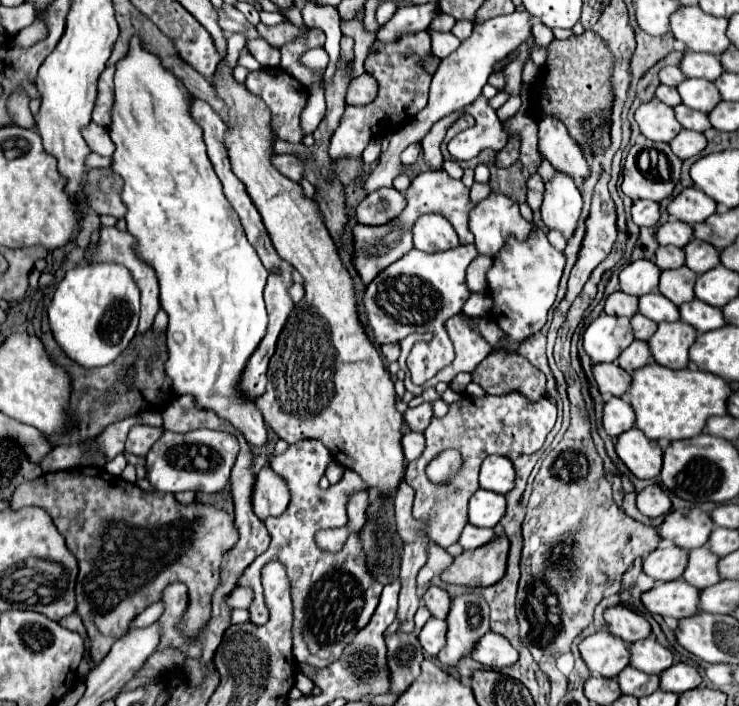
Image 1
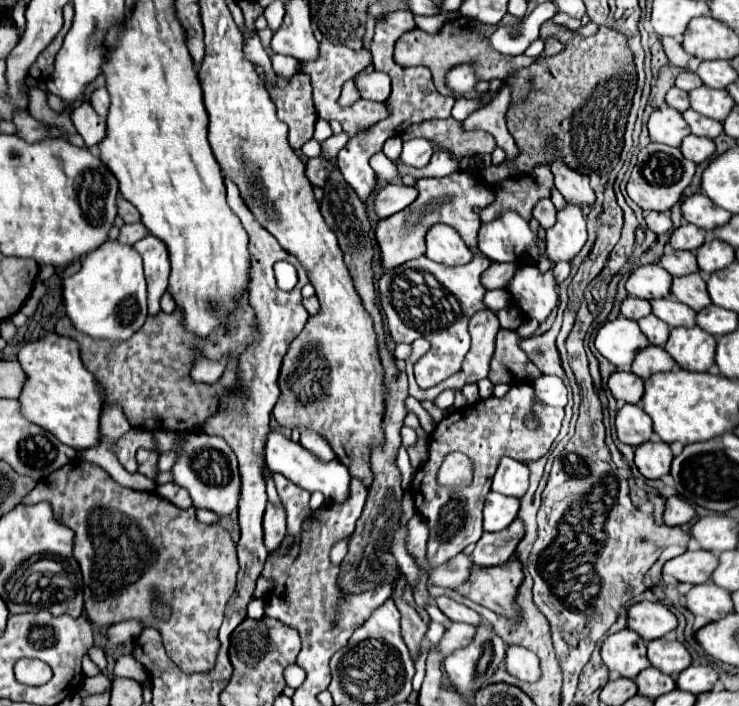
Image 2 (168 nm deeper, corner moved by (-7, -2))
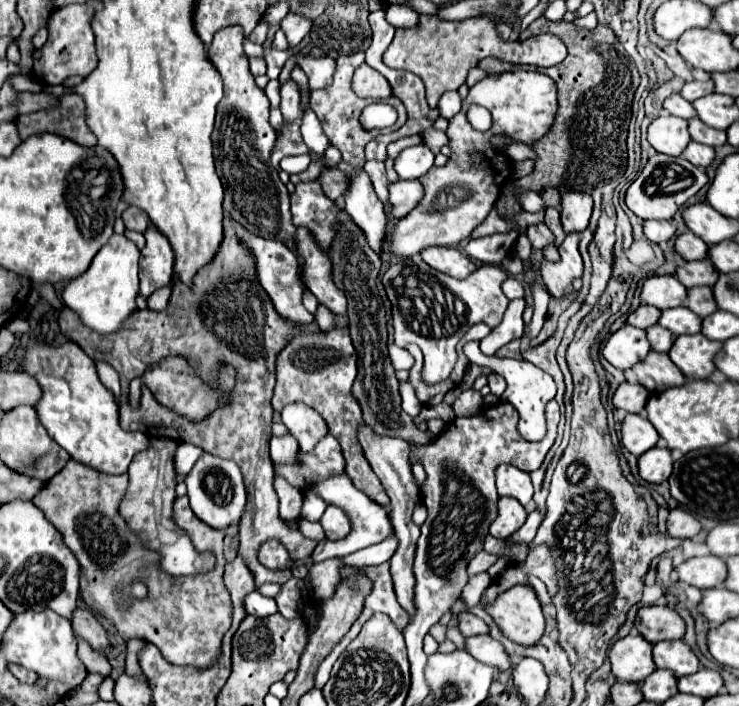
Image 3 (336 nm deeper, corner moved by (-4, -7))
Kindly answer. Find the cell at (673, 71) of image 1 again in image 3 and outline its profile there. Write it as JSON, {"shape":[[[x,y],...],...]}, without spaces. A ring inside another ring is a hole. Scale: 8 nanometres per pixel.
{"shape":[[[689,81],[679,91],[679,95],[685,97],[687,101],[699,99],[701,95],[707,95],[707,93],[713,93],[713,81],[705,81],[705,83],[701,83],[701,81]]]}

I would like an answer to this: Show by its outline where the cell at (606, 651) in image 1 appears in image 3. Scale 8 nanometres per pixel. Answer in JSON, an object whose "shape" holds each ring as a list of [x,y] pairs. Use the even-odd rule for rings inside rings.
{"shape":[[[629,633],[627,637],[613,643],[609,649],[611,671],[619,681],[639,683],[647,675],[651,675],[657,667],[651,657],[651,643],[647,643],[641,635]]]}

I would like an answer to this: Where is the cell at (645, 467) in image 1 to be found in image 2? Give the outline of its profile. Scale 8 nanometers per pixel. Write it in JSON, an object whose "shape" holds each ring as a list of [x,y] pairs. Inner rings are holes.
{"shape":[[[646,442],[636,448],[636,466],[648,480],[658,480],[670,472],[672,452],[666,442]]]}

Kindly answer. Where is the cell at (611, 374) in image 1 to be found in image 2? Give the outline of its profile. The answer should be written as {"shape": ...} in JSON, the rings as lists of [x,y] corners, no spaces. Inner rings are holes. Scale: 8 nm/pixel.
{"shape":[[[614,372],[610,376],[608,388],[618,402],[628,402],[628,404],[640,404],[644,394],[644,382],[632,372]]]}

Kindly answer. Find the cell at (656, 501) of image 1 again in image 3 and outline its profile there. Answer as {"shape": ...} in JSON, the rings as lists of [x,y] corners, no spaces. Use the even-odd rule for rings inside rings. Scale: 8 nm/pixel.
{"shape":[[[681,507],[671,509],[669,519],[667,519],[667,533],[669,533],[671,537],[691,539],[691,537],[695,537],[699,531],[701,531],[701,523],[697,523],[697,519],[695,519],[689,511],[685,511],[685,509],[681,509]]]}

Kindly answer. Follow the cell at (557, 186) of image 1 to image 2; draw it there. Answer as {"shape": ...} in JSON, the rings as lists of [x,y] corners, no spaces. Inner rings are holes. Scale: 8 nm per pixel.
{"shape":[[[568,204],[558,212],[558,220],[552,230],[546,230],[544,254],[552,264],[570,262],[586,242],[586,220],[580,206]]]}

